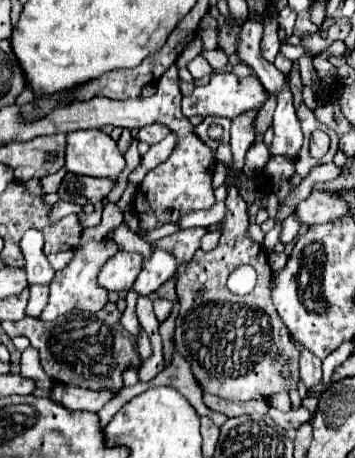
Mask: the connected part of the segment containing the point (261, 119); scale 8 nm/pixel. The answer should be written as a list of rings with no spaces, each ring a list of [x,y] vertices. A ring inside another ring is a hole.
[[[271,96],[269,102],[261,108],[261,112],[255,116],[255,134],[263,136],[265,130],[271,126],[271,118],[273,118],[273,110],[275,110],[275,98]]]

